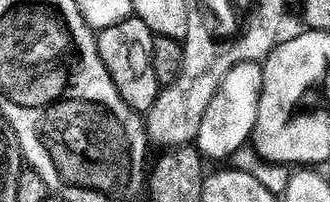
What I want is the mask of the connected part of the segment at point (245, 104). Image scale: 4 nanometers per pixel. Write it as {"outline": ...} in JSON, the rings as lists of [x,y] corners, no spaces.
{"outline":[[[243,62],[235,66],[217,88],[202,125],[199,126],[195,147],[206,161],[225,160],[232,152],[250,143],[255,130],[255,118],[259,114],[259,98],[263,90],[264,67],[258,62]]]}

